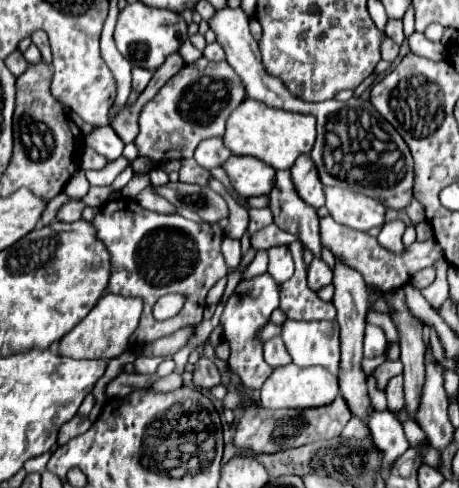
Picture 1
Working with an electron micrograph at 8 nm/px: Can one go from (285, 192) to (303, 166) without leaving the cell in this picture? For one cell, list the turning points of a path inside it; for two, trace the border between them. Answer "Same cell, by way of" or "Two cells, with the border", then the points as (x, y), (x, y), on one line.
Two cells, with the border (290, 169), (293, 185), (296, 186), (297, 193), (300, 195), (301, 201), (304, 201), (307, 205), (313, 206), (313, 209), (317, 209)

